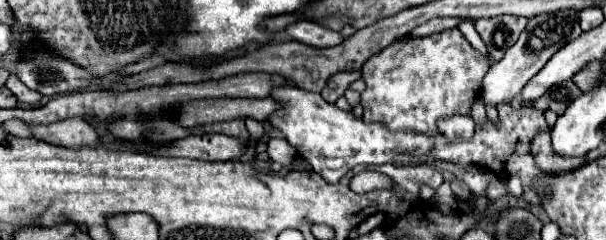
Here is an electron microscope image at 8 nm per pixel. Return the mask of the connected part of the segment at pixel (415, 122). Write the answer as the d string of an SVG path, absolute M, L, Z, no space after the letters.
M447 29L427 37L407 37L405 41L397 41L363 65L363 81L367 83L367 89L361 93L361 105L365 109L363 121L379 121L389 129L415 129L419 133L435 135L435 123L439 117L471 113L471 103L479 95L487 69L487 57L471 47L459 29Z

